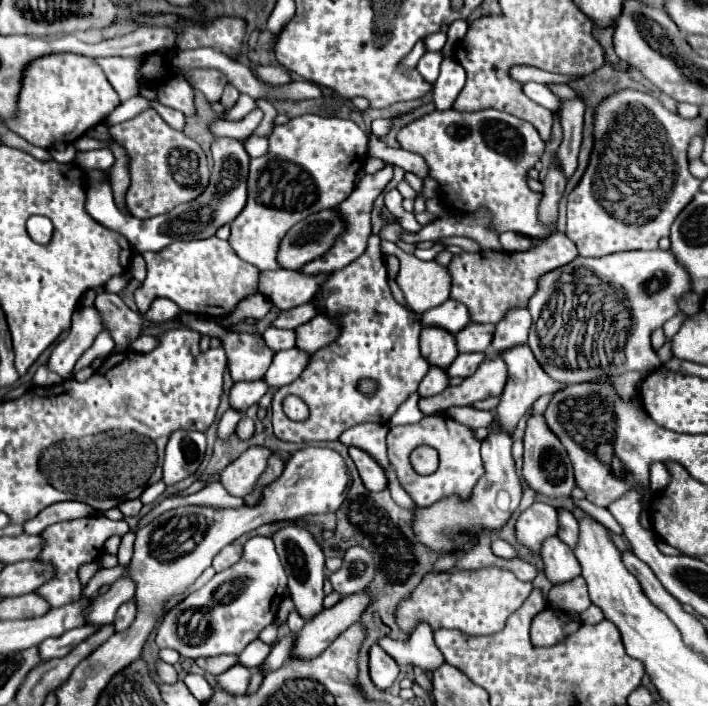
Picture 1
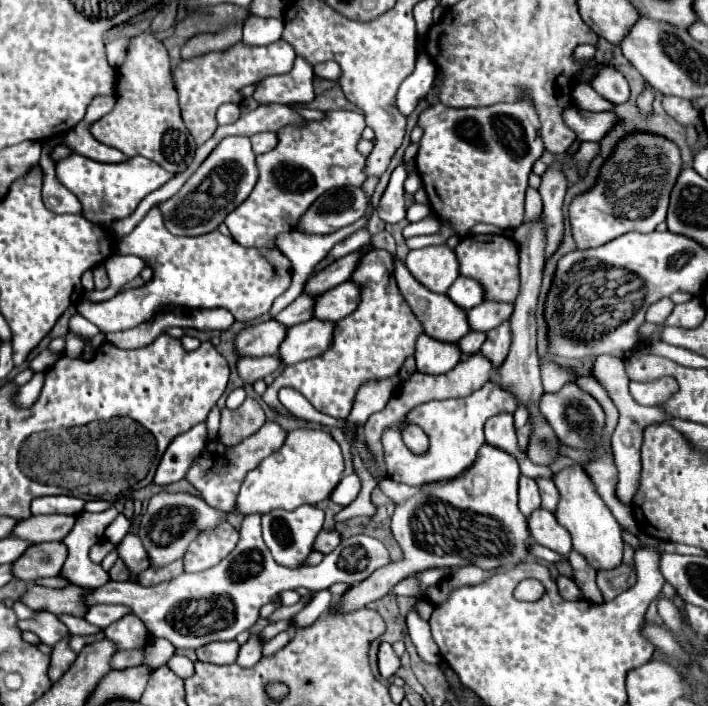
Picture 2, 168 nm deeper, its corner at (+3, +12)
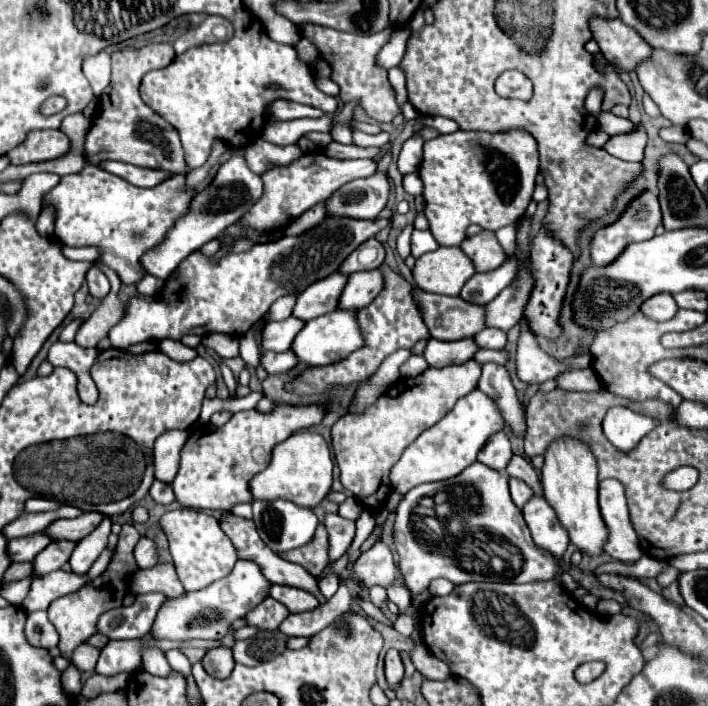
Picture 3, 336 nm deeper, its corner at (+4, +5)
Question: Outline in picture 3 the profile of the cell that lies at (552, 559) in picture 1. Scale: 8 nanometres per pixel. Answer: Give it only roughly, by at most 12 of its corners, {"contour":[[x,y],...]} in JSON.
{"contour":[[543,497],[523,507],[533,541],[551,555],[569,545],[567,531]]}

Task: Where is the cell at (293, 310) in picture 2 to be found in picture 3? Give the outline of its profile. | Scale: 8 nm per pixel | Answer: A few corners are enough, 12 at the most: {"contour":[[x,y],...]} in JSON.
{"contour":[[341,273],[311,283],[293,315],[311,321],[337,307],[347,283]]}

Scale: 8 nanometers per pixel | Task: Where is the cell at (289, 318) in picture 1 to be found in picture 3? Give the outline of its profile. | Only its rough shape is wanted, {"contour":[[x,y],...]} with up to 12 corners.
{"contour":[[369,239],[353,251],[339,273],[377,269],[385,249],[377,239]]}

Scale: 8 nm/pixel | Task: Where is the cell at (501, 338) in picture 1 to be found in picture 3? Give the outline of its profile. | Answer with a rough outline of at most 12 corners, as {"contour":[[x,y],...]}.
{"contour":[[485,363],[477,389],[499,403],[513,433],[525,433],[523,409],[503,365]]}

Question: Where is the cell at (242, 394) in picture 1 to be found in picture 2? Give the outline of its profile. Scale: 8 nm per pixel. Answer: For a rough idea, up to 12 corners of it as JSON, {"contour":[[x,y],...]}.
{"contour":[[244,356],[238,372],[246,384],[272,374],[278,356]]}

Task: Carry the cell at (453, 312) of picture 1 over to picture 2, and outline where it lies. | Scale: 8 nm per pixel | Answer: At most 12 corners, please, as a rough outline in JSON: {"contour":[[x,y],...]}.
{"contour":[[460,276],[446,294],[464,310],[482,304],[482,284]]}

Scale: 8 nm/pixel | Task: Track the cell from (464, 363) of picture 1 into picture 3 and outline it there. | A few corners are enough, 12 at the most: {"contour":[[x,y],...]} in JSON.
{"contour":[[487,327],[473,339],[481,349],[503,349],[507,333]]}

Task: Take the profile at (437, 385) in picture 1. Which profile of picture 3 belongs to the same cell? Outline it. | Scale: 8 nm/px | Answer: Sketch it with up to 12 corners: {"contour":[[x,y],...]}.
{"contour":[[429,339],[425,361],[429,367],[465,363],[479,347],[473,339]]}

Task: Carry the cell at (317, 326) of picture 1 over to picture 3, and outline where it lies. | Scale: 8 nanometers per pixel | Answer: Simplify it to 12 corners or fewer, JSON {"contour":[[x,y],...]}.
{"contour":[[379,269],[349,275],[337,309],[363,309],[381,293]]}

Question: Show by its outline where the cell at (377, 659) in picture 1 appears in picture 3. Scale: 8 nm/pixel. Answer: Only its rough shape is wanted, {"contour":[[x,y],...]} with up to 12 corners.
{"contour":[[399,651],[385,655],[385,677],[397,685],[405,675]]}

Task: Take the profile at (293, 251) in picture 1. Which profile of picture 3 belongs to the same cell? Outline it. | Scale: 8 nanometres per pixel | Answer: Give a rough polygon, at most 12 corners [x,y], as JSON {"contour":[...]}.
{"contour":[[387,175],[355,179],[325,201],[331,219],[375,219]]}

